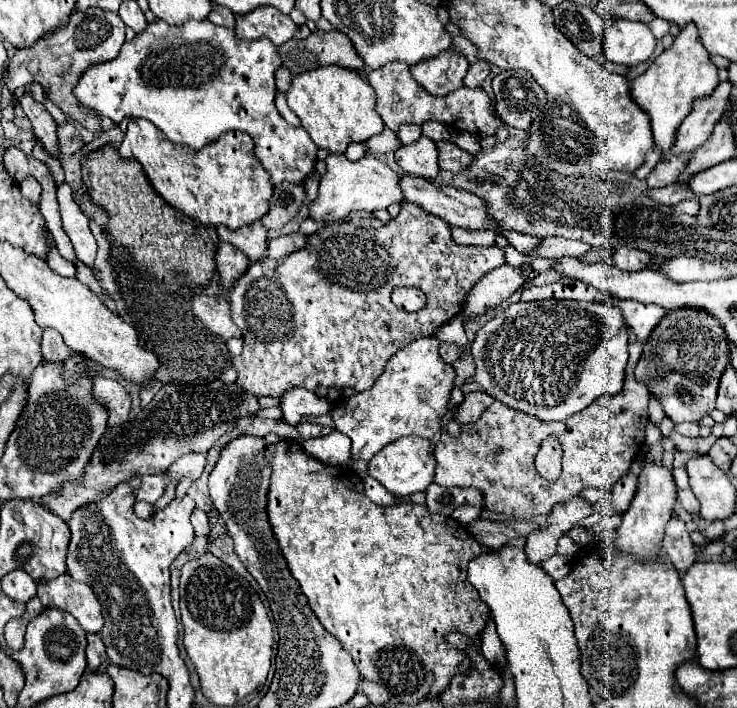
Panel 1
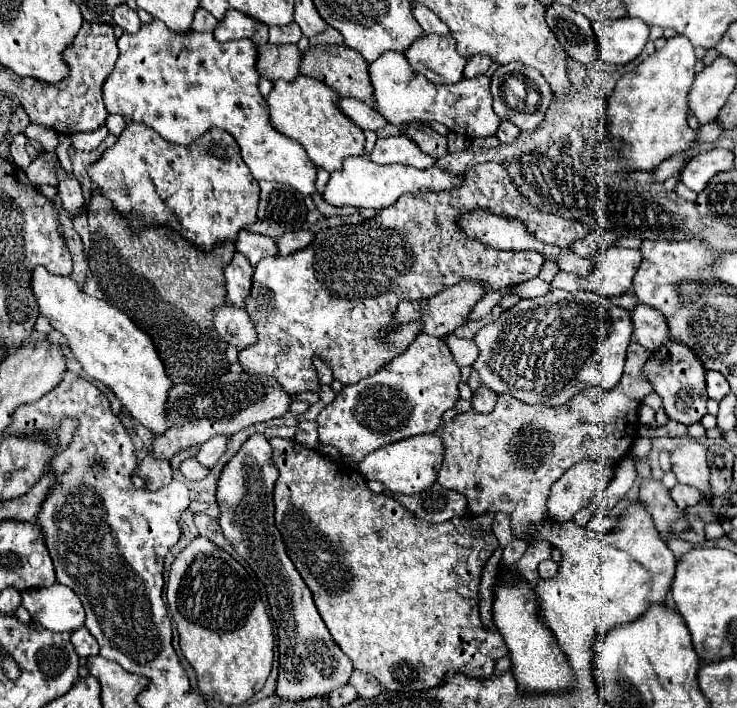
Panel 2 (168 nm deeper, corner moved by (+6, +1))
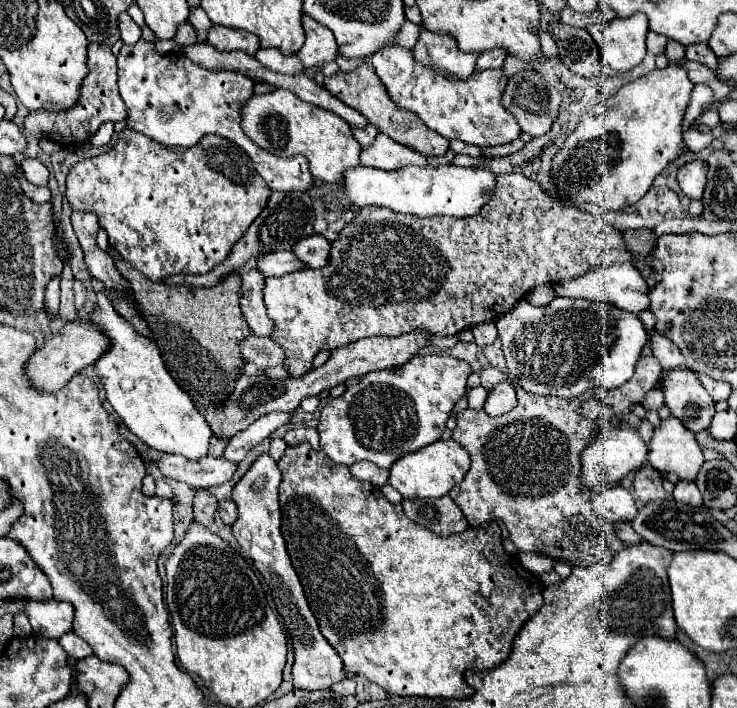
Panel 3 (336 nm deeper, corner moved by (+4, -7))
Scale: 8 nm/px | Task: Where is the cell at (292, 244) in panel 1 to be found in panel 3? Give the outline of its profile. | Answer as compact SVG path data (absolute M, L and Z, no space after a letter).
M309 235L293 247L295 255L299 255L299 259L303 259L303 263L307 263L313 269L325 267L329 263L329 249L331 243L323 235Z

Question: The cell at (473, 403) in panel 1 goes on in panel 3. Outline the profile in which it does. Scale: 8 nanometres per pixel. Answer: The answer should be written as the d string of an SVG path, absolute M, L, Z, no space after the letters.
M499 383L489 391L487 403L483 407L483 411L487 411L487 415L497 417L503 415L507 411L511 411L517 405L517 395L515 395L515 387L511 383Z

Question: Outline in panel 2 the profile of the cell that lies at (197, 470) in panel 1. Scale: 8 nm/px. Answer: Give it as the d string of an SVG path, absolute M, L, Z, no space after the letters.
M217 435L217 437L213 437L213 439L209 439L209 441L205 441L205 443L199 445L199 451L197 451L195 459L197 459L205 469L209 469L209 467L215 465L215 461L223 455L225 447L227 447L227 437Z

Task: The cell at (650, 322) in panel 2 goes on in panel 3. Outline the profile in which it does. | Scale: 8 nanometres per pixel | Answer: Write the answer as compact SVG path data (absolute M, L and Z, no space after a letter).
M653 331L651 347L653 347L653 357L661 363L661 367L663 367L665 373L671 371L671 369L685 367L685 359L679 353L679 349L669 339L663 339L657 331Z

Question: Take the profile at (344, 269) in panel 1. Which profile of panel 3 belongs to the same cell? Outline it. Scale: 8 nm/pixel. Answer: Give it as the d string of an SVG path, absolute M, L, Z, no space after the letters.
M511 173L511 175L499 175L499 187L495 189L495 195L491 195L491 203L487 203L487 207L483 207L483 211L471 219L451 219L451 217L415 217L415 215L401 215L395 213L387 207L363 207L359 211L359 215L345 225L345 229L341 231L339 239L331 245L331 263L323 269L309 269L305 267L303 271L295 271L289 275L281 275L281 277L267 277L265 279L265 287L263 287L263 297L265 297L265 307L267 307L267 315L275 321L275 335L273 339L287 351L287 369L291 373L291 377L301 377L303 373L307 373L311 369L311 361L319 351L333 351L339 347L347 347L349 343L355 343L357 339L365 339L369 335L403 335L409 331L417 331L423 329L429 335L439 335L439 337L449 337L449 335L457 335L463 329L473 329L475 325L481 325L485 321L495 321L499 319L503 313L511 311L515 307L517 301L525 299L535 287L545 285L545 283L563 283L567 279L575 279L581 277L583 273L587 273L589 269L595 267L609 267L613 263L633 263L635 269L639 269L639 273L645 279L653 277L653 271L647 263L641 263L639 259L635 259L625 241L623 241L623 233L619 229L615 229L613 225L609 225L607 221L603 221L601 217L595 217L591 213L585 213L577 207L559 207L559 203L551 203L551 199L547 199L547 191L543 191L539 187L539 183L527 179L521 173Z

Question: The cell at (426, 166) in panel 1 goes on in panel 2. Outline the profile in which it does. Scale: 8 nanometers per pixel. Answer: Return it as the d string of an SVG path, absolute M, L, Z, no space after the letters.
M387 137L387 139L377 139L373 153L369 155L375 163L379 165L389 165L389 163L403 163L403 165L413 165L417 169L427 169L435 165L435 159L419 149L419 145L405 137Z

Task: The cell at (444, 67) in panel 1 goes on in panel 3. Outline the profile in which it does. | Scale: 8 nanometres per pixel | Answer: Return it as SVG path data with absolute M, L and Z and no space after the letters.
M421 29L419 39L413 47L413 55L417 61L433 67L435 71L459 79L467 79L475 71L475 63L479 57L477 51L459 51L453 35L433 33L427 29Z

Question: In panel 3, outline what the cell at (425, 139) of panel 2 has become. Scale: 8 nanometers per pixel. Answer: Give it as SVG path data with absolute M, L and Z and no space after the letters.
M367 63L359 65L355 71L349 73L339 73L333 77L325 77L325 89L331 91L335 97L339 97L343 103L347 103L349 107L353 107L355 111L359 111L361 115L367 117L369 123L375 123L379 127L381 133L389 135L391 139L395 139L397 143L403 143L419 153L427 155L445 155L449 151L449 141L445 137L441 137L439 133L431 131L415 113L411 113L409 109L403 109L399 105L395 105L383 85L383 81L377 77L375 69Z

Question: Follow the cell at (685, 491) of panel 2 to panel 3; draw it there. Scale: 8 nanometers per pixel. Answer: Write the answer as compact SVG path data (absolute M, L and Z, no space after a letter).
M685 479L677 481L675 491L673 491L673 497L677 501L681 501L681 503L691 503L693 507L701 505L701 493L699 493L695 481L685 481Z

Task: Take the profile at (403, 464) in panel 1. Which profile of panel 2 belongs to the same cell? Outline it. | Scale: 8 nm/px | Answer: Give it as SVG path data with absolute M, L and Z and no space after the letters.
M417 435L417 437L407 437L403 441L395 441L391 445L385 445L373 451L361 461L359 471L365 475L365 479L381 481L385 489L393 493L413 495L435 483L441 459L443 459L441 439L437 435Z

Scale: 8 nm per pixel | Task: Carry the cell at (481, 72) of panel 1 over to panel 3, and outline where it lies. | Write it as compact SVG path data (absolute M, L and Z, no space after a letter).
M489 49L485 53L479 55L477 59L477 71L485 71L485 69L501 69L503 67L503 61L507 57L507 51L505 49Z

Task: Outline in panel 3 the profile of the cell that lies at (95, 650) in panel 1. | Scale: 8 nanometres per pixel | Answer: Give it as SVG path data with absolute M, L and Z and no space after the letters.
M65 633L61 639L59 639L59 645L63 647L63 651L69 655L69 657L73 657L73 659L83 659L83 657L89 657L89 655L93 655L93 651L91 651L91 647L87 645L87 641L83 641L83 639L79 639L75 633Z

